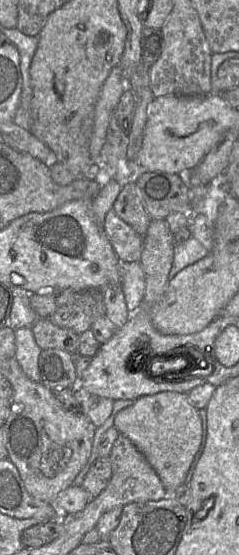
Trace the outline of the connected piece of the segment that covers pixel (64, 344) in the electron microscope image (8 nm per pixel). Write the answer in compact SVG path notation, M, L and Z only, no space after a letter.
M38 318L31 329L37 345L42 350L56 348L70 354L78 352L79 335L53 324L49 318Z

